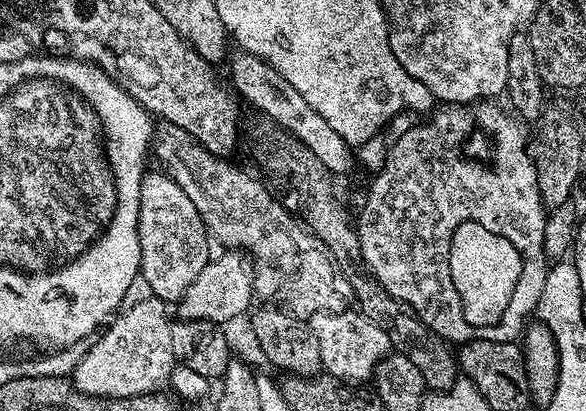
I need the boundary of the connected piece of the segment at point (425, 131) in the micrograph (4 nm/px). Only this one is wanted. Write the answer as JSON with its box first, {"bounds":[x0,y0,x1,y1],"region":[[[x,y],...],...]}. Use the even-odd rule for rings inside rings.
{"bounds":[356,101,548,345],"region":[[[475,101],[439,106],[426,117],[431,119],[408,128],[395,143],[393,140],[388,147],[384,169],[377,171],[366,191],[366,204],[358,219],[356,215],[358,244],[365,270],[392,298],[406,304],[428,330],[450,345],[469,343],[471,339],[497,343],[517,340],[527,326],[526,317],[532,315],[538,306],[548,270],[548,212],[540,201],[536,169],[528,150],[528,135],[522,132],[523,124],[509,110],[501,111],[494,103],[497,102]],[[466,225],[480,227],[492,237],[508,243],[518,257],[518,275],[510,295],[498,317],[486,323],[474,323],[468,319],[466,299],[460,293],[456,283],[458,279],[452,275],[452,249],[456,245],[458,231]]]}

